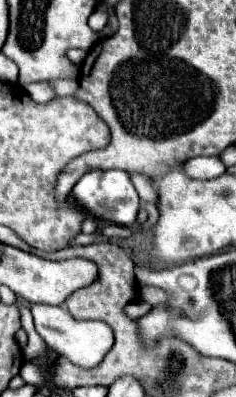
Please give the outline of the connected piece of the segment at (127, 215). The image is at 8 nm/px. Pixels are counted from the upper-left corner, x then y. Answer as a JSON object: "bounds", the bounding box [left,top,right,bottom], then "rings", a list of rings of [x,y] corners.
{"bounds":[73,170,139,226],"rings":[[[93,170],[87,172],[73,188],[73,198],[79,202],[79,206],[83,206],[85,210],[89,210],[93,216],[101,218],[101,220],[109,220],[121,226],[129,226],[137,220],[137,212],[139,212],[139,196],[137,190],[129,178],[129,172],[125,170]]]}

